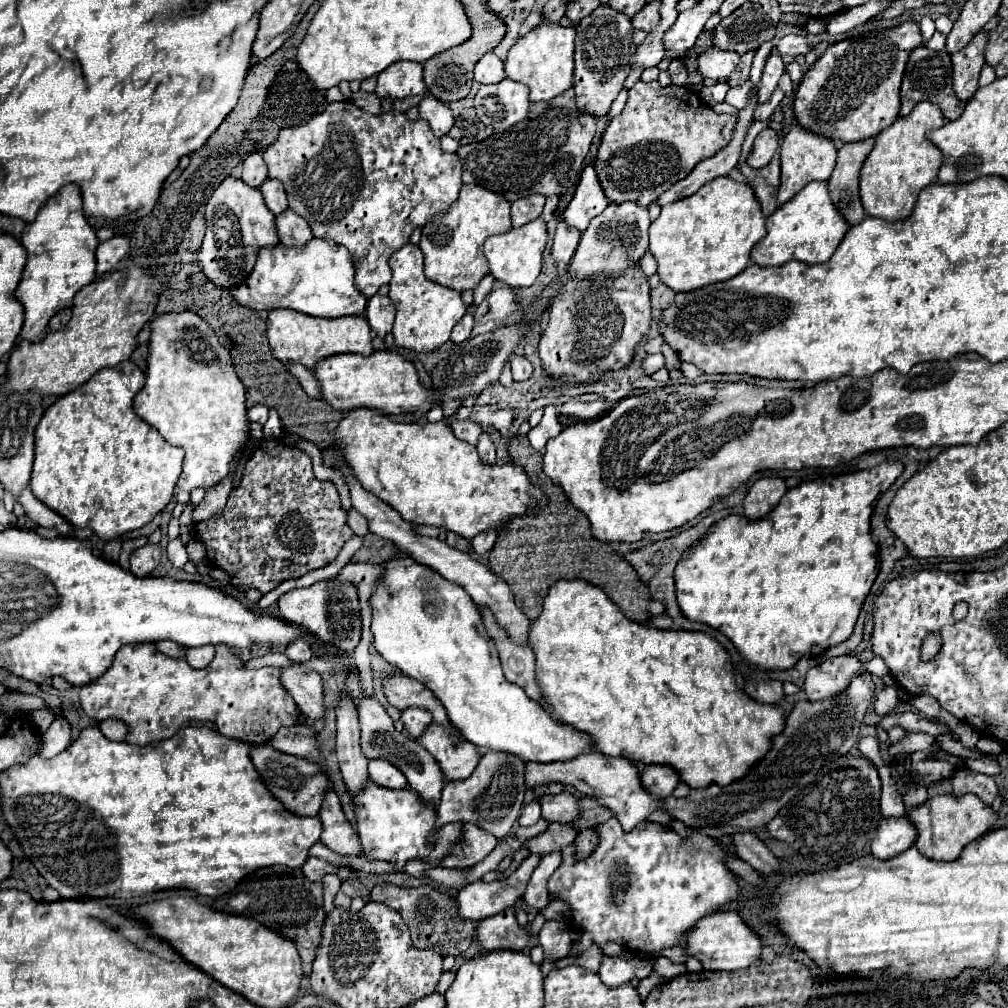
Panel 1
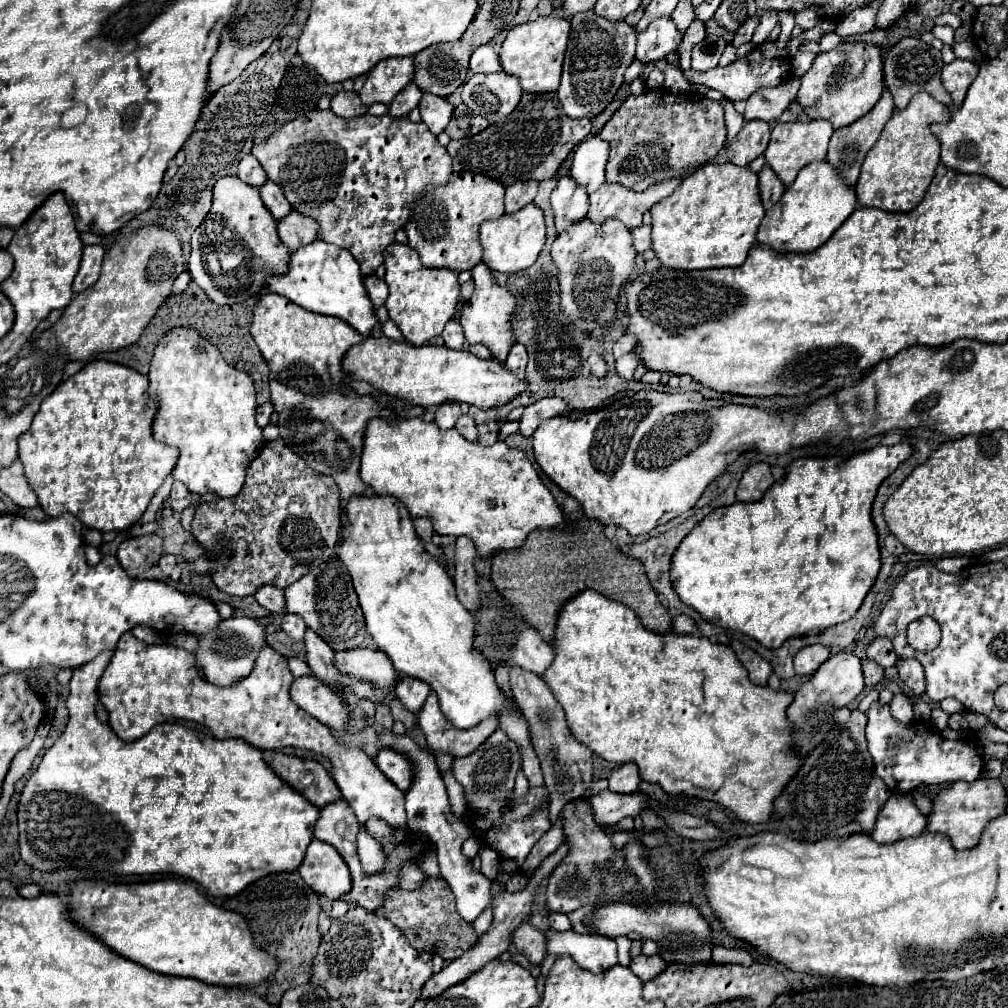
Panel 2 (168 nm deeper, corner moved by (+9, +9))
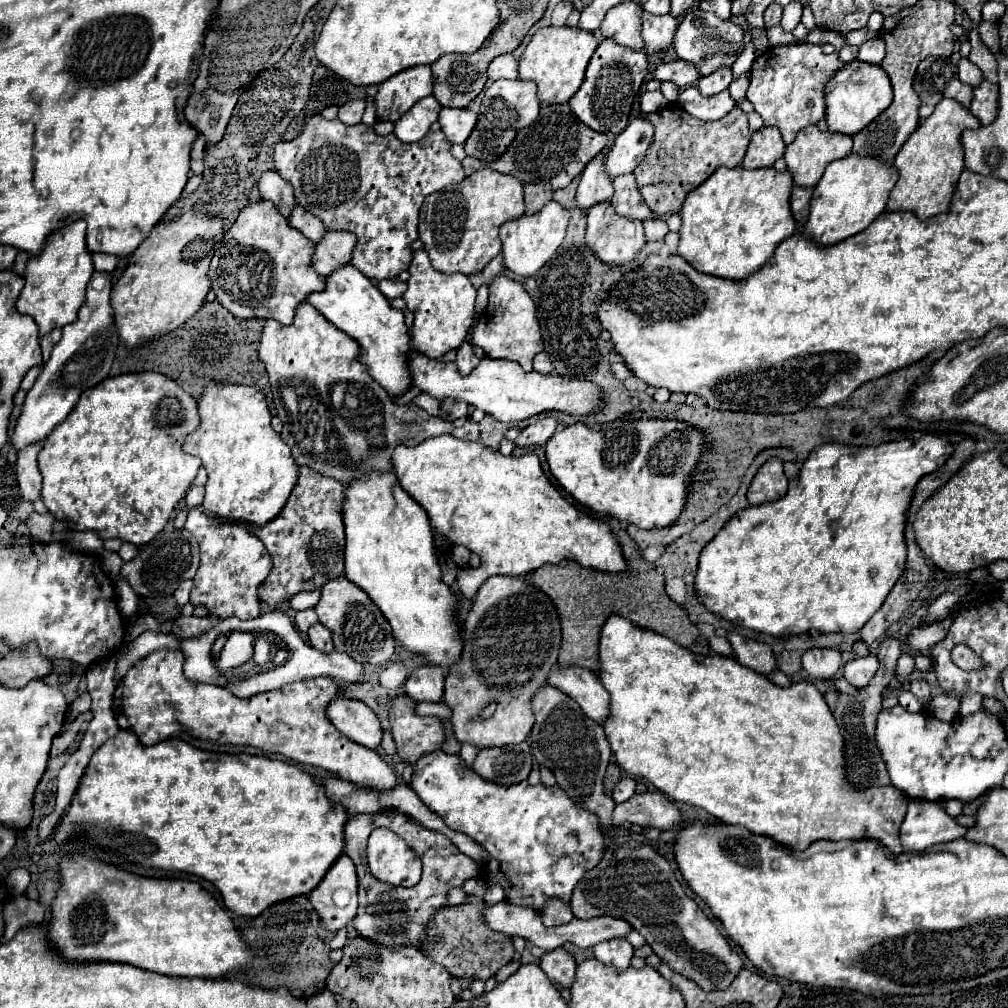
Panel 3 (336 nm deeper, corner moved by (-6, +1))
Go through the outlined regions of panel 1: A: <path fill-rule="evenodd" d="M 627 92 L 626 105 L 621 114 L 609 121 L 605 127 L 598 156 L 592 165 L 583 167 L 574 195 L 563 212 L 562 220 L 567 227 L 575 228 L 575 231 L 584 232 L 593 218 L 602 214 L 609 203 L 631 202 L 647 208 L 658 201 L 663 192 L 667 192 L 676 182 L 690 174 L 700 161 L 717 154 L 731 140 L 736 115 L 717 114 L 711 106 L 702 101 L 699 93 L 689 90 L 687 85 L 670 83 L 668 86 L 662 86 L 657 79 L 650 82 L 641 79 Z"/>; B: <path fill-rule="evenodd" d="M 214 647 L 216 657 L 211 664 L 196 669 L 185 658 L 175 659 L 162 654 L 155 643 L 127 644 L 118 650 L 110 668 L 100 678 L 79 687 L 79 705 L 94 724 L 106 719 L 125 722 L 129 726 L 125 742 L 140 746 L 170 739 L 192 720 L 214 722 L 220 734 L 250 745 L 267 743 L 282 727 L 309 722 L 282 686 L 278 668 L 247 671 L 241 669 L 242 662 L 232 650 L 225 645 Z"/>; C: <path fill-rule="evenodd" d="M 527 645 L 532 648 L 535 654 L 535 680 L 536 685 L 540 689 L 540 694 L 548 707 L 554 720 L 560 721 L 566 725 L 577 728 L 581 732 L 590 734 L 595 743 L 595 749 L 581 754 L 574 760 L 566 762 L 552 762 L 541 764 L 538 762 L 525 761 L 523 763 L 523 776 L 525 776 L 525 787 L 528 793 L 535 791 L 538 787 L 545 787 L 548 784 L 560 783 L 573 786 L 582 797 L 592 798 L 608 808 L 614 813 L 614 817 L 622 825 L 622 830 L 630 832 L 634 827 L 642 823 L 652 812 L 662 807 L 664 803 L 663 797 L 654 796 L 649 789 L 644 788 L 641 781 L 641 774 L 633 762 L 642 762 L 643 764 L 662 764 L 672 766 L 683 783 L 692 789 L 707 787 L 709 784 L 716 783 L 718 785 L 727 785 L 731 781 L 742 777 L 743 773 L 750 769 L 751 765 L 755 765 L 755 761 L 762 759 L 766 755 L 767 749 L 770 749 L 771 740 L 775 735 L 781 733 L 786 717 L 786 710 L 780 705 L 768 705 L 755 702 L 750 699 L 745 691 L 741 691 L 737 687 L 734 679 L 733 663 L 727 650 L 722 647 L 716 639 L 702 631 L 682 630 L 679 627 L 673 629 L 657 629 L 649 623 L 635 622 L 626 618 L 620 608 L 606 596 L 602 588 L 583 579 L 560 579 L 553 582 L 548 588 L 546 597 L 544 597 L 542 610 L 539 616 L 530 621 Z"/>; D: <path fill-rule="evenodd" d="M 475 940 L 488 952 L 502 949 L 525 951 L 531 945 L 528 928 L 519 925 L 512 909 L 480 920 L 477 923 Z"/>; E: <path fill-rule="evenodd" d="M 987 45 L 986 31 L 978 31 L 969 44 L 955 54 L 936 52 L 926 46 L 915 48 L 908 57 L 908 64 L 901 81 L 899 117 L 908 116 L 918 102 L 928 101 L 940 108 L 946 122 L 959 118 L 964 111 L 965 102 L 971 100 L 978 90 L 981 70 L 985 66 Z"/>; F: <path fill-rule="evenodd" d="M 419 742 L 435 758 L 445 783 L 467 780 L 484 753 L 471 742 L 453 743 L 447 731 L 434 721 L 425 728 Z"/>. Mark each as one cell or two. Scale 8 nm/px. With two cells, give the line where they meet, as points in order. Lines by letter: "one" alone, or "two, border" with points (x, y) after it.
A: two, border (593, 164), (598, 182), (609, 202)
B: one
C: two, border (595, 749), (607, 755), (625, 757), (633, 761)
D: one
E: two, border (951, 54), (953, 92), (964, 103)
F: one

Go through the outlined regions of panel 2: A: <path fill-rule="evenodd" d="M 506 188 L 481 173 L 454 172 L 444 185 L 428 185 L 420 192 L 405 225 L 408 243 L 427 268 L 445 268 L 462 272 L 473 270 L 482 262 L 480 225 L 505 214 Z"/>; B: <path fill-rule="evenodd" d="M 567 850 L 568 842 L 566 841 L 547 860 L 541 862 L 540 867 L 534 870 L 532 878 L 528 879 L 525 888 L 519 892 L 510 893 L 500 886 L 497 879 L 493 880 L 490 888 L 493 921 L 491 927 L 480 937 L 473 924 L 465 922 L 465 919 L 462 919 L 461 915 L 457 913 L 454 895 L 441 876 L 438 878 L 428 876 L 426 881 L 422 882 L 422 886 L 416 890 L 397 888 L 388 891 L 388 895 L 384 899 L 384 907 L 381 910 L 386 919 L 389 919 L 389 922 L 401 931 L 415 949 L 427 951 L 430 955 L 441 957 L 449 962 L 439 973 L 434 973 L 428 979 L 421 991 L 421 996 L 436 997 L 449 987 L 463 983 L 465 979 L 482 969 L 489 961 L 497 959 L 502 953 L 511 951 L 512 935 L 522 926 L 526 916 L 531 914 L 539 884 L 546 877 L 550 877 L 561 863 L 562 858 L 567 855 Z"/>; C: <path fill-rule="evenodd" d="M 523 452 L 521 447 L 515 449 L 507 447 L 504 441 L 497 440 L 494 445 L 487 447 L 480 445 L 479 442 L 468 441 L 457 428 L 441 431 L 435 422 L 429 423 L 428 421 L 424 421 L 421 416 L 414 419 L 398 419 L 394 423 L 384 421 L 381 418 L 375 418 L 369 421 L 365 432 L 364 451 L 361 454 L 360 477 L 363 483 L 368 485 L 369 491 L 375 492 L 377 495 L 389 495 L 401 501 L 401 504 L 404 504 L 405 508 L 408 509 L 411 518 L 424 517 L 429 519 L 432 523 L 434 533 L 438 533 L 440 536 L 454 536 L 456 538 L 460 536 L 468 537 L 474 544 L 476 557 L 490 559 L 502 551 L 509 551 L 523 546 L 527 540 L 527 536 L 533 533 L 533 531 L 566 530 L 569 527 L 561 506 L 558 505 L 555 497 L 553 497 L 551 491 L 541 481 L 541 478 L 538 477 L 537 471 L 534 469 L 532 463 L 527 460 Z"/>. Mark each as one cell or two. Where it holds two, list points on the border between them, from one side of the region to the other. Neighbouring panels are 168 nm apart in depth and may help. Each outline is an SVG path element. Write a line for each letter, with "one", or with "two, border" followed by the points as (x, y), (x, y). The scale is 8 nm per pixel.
A: one
B: two, border (479, 937), (467, 950), (449, 962)
C: one

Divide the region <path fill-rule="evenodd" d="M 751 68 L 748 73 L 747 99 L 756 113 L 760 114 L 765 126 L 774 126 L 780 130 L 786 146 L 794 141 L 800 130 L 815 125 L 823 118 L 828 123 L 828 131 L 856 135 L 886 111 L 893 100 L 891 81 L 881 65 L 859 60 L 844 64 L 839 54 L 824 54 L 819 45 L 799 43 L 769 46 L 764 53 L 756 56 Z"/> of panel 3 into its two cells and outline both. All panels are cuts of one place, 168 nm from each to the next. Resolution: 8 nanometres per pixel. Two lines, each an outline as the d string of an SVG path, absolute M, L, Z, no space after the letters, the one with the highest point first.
M799 43L769 46L764 53L756 56L748 73L747 99L760 114L765 126L780 130L787 146L804 127L815 125L825 118L824 85L843 65L839 54L824 54L819 45Z
M850 61L833 74L824 85L825 119L828 131L853 136L872 123L892 104L891 81L881 65Z

